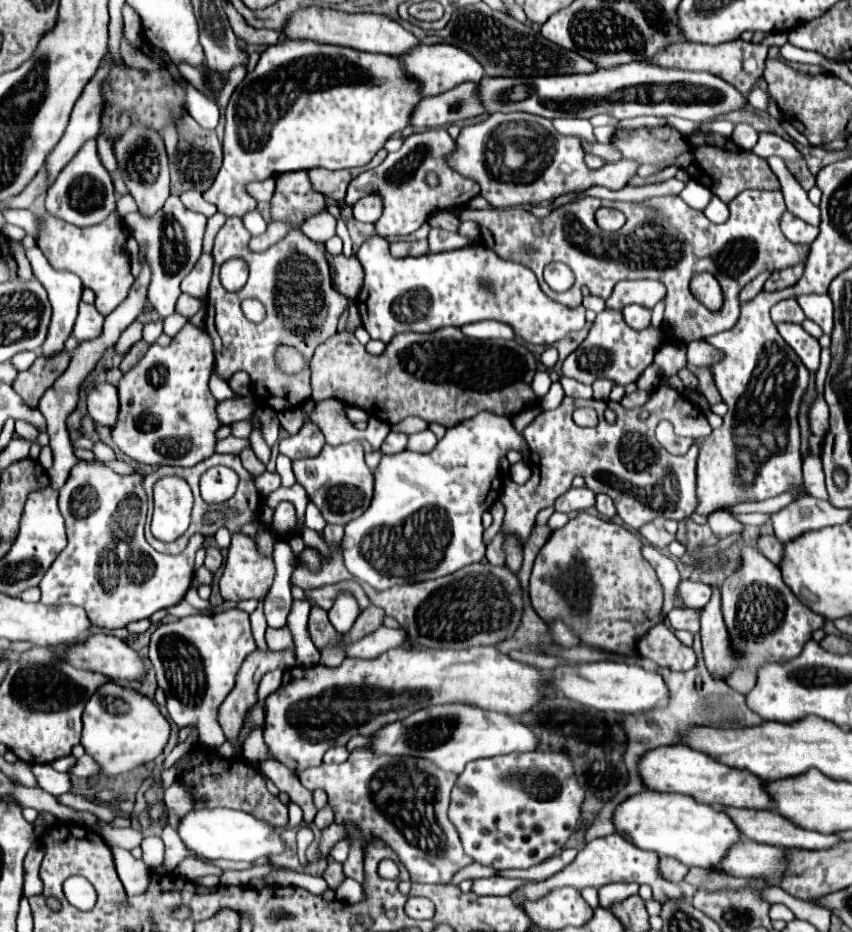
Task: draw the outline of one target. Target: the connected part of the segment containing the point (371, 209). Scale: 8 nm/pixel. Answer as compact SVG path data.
M370 195L370 197L364 197L362 201L358 201L354 207L354 219L356 221L362 221L362 223L376 223L380 213L382 213L382 203L380 203L380 197L378 195Z

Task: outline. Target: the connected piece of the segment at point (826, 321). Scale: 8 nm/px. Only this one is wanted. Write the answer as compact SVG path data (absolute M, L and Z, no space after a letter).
M798 295L796 301L808 319L818 323L826 335L832 333L832 299L828 295Z

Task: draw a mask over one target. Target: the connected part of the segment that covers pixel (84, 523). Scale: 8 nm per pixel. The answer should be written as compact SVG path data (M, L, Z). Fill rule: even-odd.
M104 469L104 477L100 477L100 483L106 483L106 487L100 489L100 501L98 495L94 501L82 501L86 493L82 485L88 485L88 481L74 481L72 489L66 485L60 491L58 507L66 521L68 545L40 581L40 603L78 605L86 609L92 625L116 629L172 607L184 597L194 577L194 555L202 547L204 537L192 535L188 547L180 555L164 555L152 549L144 539L144 477L140 473L124 477L112 473L108 479L106 471L108 469Z

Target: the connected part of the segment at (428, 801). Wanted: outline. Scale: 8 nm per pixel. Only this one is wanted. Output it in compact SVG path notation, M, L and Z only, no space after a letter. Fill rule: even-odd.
M358 747L350 753L346 763L320 765L318 769L308 769L298 777L310 791L324 789L330 805L334 805L336 823L346 825L352 847L350 857L344 861L344 873L360 885L364 883L364 851L360 851L354 833L366 841L370 841L370 837L386 841L398 853L410 877L418 883L450 883L460 869L472 863L462 849L458 831L448 819L450 789L458 775L438 769L434 761L406 755L378 755L372 749ZM376 773L390 773L388 781L380 781L378 785ZM394 787L398 789L398 795L394 795ZM394 821L402 827L394 829Z

